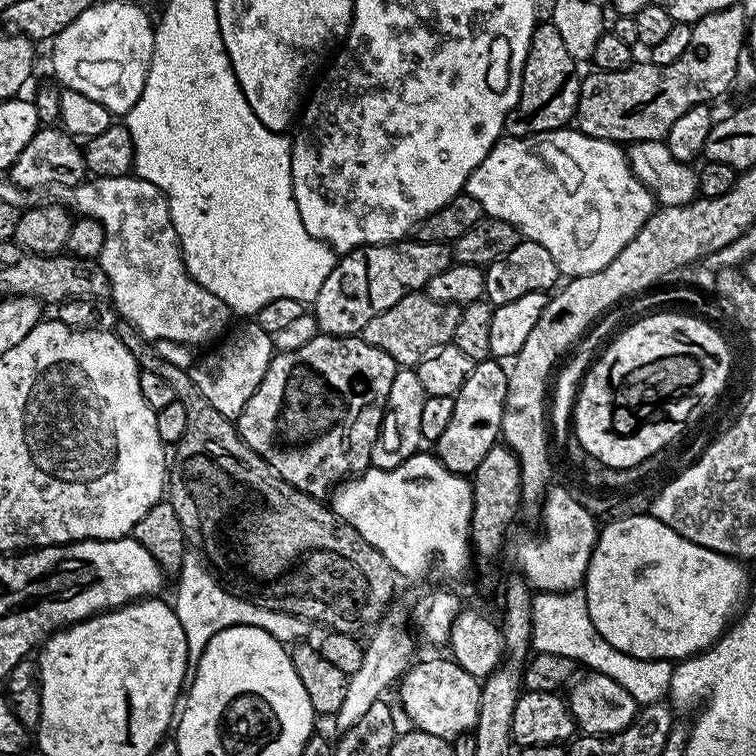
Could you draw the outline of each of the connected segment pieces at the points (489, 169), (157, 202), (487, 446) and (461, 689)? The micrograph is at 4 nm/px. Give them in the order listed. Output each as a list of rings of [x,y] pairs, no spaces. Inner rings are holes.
[[[565,126],[553,132],[539,132],[533,136],[508,136],[497,140],[495,146],[490,150],[490,154],[486,154],[486,158],[482,158],[482,162],[478,162],[476,169],[468,175],[466,195],[474,198],[474,202],[478,202],[478,206],[482,206],[485,217],[508,222],[510,226],[516,228],[523,239],[538,242],[538,246],[546,246],[550,258],[554,258],[560,273],[568,278],[594,274],[598,270],[602,270],[602,266],[614,262],[614,258],[634,238],[634,234],[638,234],[638,230],[652,217],[654,211],[652,191],[632,173],[625,149],[619,143],[611,140],[590,138],[585,132],[572,126]]]
[[[135,174],[120,177],[97,176],[77,184],[67,196],[72,203],[73,213],[96,221],[102,229],[102,247],[98,257],[101,268],[99,271],[102,276],[104,271],[104,276],[108,279],[108,292],[112,295],[112,304],[116,307],[117,317],[121,321],[129,323],[151,342],[169,340],[185,346],[204,344],[212,339],[215,341],[229,331],[228,307],[188,274],[184,256],[180,253],[174,222],[170,218],[168,199],[164,197],[162,190],[158,190],[158,186],[141,180]]]
[[[489,358],[473,363],[472,372],[457,390],[454,402],[454,415],[446,426],[442,438],[434,442],[434,454],[446,470],[460,476],[468,476],[478,470],[482,458],[501,439],[502,414],[506,410],[506,388],[508,374],[499,359]]]
[[[451,658],[413,663],[399,681],[399,707],[406,710],[413,729],[434,734],[446,741],[471,733],[478,722],[481,681],[466,674]]]

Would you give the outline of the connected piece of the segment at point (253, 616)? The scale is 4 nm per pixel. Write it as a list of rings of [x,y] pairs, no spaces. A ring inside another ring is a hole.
[[[189,559],[181,566],[175,577],[177,580],[174,607],[178,614],[178,622],[182,622],[182,631],[186,633],[189,669],[196,669],[210,638],[214,638],[214,634],[218,634],[230,626],[258,626],[285,646],[303,641],[307,637],[304,635],[307,634],[308,628],[310,629],[309,621],[304,620],[301,616],[291,616],[285,612],[270,610],[249,600],[243,600],[236,593],[229,592],[216,579],[207,563],[197,560]]]

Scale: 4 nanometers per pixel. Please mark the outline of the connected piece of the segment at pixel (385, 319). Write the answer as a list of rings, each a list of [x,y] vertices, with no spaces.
[[[423,291],[411,292],[390,306],[390,310],[377,312],[374,318],[370,318],[370,322],[366,322],[362,338],[370,346],[378,346],[378,350],[390,354],[397,365],[415,366],[428,353],[452,343],[454,326],[458,326],[459,317],[460,308],[457,305],[434,302]]]

